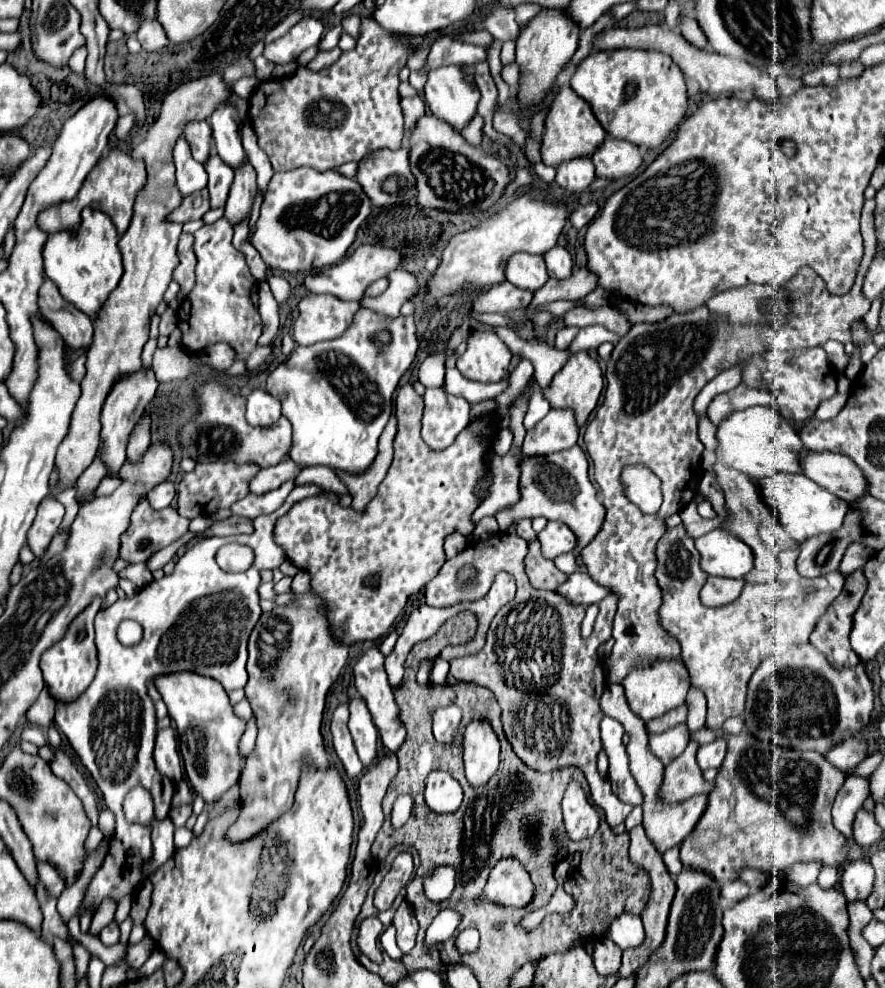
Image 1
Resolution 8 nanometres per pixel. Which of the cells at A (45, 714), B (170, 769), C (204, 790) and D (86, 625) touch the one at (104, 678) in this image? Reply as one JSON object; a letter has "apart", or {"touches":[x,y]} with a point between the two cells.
{"A":{"touches":[54,712]},"B":{"touches":[162,774]},"C":{"touches":[196,674]},"D":{"touches":[97,663]}}

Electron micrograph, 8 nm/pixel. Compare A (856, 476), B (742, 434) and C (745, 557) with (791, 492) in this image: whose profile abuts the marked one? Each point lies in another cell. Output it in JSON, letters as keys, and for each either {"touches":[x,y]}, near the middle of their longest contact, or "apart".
{"A":{"touches":[825,488]},"B":{"touches":[781,472]},"C":"apart"}

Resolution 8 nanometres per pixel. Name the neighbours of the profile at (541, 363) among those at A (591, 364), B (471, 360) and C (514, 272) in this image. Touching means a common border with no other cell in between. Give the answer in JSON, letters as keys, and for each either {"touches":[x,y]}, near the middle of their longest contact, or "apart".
{"A":{"touches":[557,372]},"B":{"touches":[505,343]},"C":"apart"}

